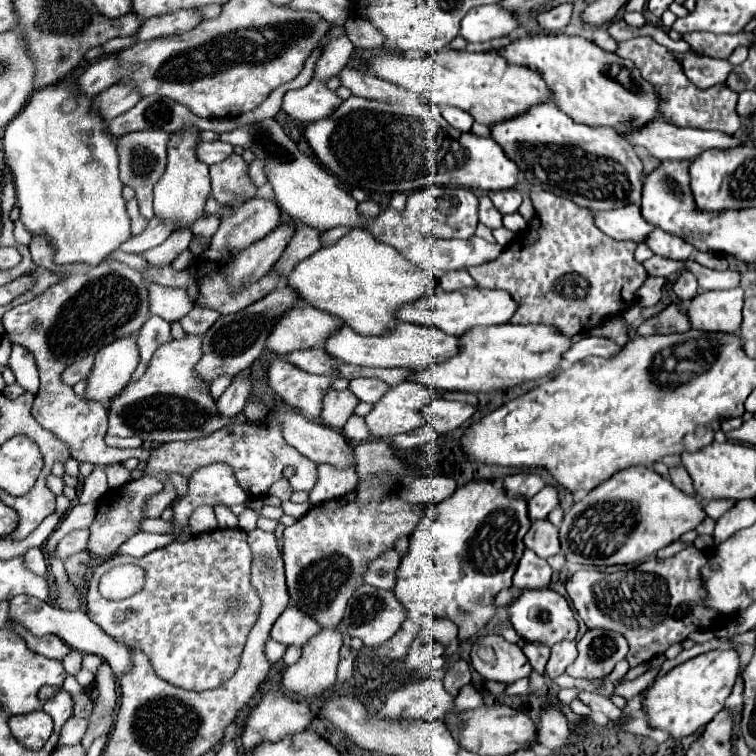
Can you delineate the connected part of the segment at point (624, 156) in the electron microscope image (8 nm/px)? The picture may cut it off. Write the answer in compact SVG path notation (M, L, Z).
M554 103L550 105L534 105L534 109L526 109L522 117L514 117L514 121L498 121L498 125L490 125L490 137L502 145L506 157L522 169L520 181L530 183L532 191L550 191L558 197L566 197L580 207L586 209L614 209L628 203L640 201L642 191L642 163L636 157L630 143L610 127L590 129L590 125L582 125L564 115Z

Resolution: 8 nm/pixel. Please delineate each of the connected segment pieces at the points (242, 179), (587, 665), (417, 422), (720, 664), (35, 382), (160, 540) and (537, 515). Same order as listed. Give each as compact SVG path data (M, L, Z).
M236 153L222 163L210 165L210 177L212 177L212 197L222 205L246 201L256 193L256 187L248 179L248 165Z
M588 629L578 641L578 657L568 665L566 673L580 679L600 679L608 675L628 653L622 633L610 629Z
M402 381L394 385L366 415L374 437L392 439L394 435L414 431L426 423L422 409L432 401L432 391L420 383Z
M714 649L674 667L664 677L658 677L646 691L644 711L650 717L650 725L654 729L670 733L670 737L674 739L692 735L696 729L706 727L714 719L714 715L724 709L724 701L732 693L738 675L738 649Z
M12 345L12 355L10 355L10 361L8 361L8 367L12 369L12 373L16 377L16 383L20 387L24 387L28 393L38 391L40 377L38 377L36 361L34 361L30 351L26 351L20 345Z
M140 531L140 533L136 533L134 537L130 537L130 539L126 541L126 545L122 545L122 547L118 549L118 553L120 553L120 555L142 557L142 555L146 555L146 553L158 549L158 547L164 547L166 543L172 543L172 541L176 541L176 539L178 539L176 535L158 535L158 533L144 533L144 531Z
M546 485L542 491L538 491L534 497L528 499L528 517L532 521L546 519L546 515L560 505L560 495L556 485Z

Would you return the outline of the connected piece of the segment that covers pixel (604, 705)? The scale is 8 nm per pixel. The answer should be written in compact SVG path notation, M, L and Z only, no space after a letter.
M582 690L580 699L582 699L592 711L602 711L608 719L618 719L620 713L622 713L610 699L604 699L604 697L596 695L596 693L588 693L588 691Z

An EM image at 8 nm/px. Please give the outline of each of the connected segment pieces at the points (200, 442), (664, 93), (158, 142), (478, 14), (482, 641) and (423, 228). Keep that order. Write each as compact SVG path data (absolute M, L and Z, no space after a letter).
M266 417L260 425L226 425L218 431L214 431L208 437L202 439L194 439L194 441L172 441L172 443L164 443L160 447L156 447L152 451L152 457L148 459L148 465L144 469L144 477L154 477L158 481L164 483L164 491L154 495L148 503L146 503L146 515L148 517L160 517L160 513L170 507L178 495L168 495L170 487L170 473L178 473L182 477L190 477L190 473L194 473L194 469L212 465L212 463L226 463L234 469L234 477L238 481L238 485L246 491L248 497L266 497L268 489L272 483L276 483L278 479L286 477L290 481L290 485L294 487L294 491L312 491L316 481L318 481L318 465L314 461L310 461L308 457L300 455L292 445L288 445L282 437L282 429L276 423L274 417Z
M634 37L634 39L622 41L622 43L618 43L616 53L622 59L634 61L634 65L638 65L642 77L646 77L646 81L650 81L650 85L654 85L654 89L658 89L658 95L660 95L658 109L662 109L664 121L678 125L678 127L696 127L696 129L706 129L706 131L720 131L726 135L734 135L740 129L740 119L734 111L738 95L732 93L726 83L714 85L710 89L698 89L682 73L680 61L666 47L658 45L650 37Z
M136 131L136 133L126 133L126 135L118 137L120 179L124 185L128 185L136 191L140 213L146 219L154 217L152 189L166 169L166 143L168 143L168 133L164 133L164 131Z
M482 5L466 13L460 35L466 41L492 41L512 35L518 27L520 19L516 13L502 9L502 5Z
M502 635L478 637L472 645L470 661L472 667L488 681L494 679L514 683L516 679L528 677L532 673L522 649L514 643L508 643Z
M426 187L408 195L404 217L406 225L410 225L414 233L434 235L440 239L468 239L474 235L478 223L478 197L470 189L462 187Z

